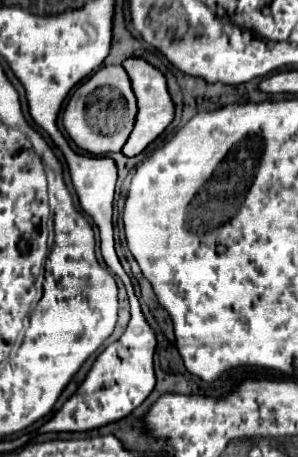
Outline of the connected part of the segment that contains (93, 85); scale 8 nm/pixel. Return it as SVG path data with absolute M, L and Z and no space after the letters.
M103 65L69 97L63 111L63 127L77 147L95 155L107 155L121 151L135 123L135 111L135 95L125 69L121 65Z

